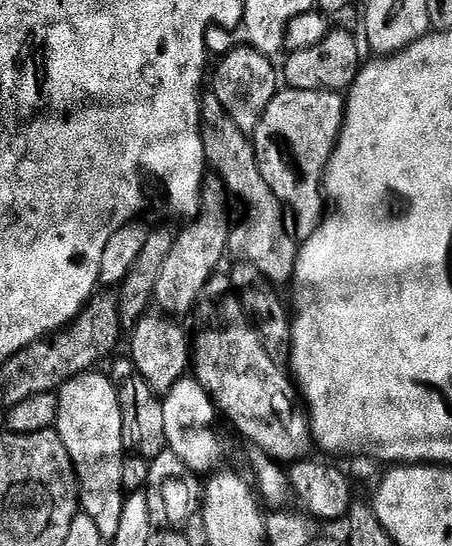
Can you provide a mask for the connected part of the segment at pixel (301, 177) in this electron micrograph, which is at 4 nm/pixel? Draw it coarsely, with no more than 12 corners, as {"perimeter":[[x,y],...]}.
{"perimeter":[[280,90],[252,139],[264,182],[312,238],[346,117],[341,92]]}

